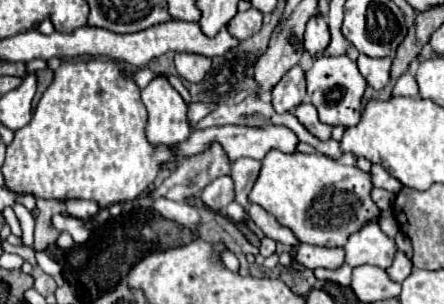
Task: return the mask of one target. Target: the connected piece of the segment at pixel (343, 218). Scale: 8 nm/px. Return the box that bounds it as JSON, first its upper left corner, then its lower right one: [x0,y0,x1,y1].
[248,151,380,247]

